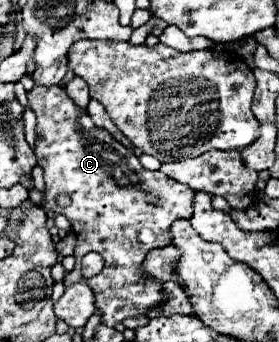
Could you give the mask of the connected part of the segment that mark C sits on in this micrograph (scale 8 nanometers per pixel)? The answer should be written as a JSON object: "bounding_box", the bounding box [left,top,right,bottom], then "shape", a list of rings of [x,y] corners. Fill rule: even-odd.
{"bounding_box":[27,86,195,326],"shape":[[[35,86],[31,92],[27,92],[27,98],[29,98],[29,108],[37,116],[35,156],[37,156],[37,164],[45,170],[45,208],[67,216],[77,236],[77,246],[73,254],[77,264],[65,276],[63,284],[71,286],[75,282],[85,280],[81,274],[81,258],[87,252],[97,252],[105,258],[105,268],[97,276],[87,278],[87,284],[97,294],[95,304],[103,312],[103,324],[115,326],[129,316],[145,314],[149,308],[161,302],[161,284],[147,280],[139,272],[139,266],[145,260],[145,254],[149,250],[163,248],[169,244],[169,226],[175,220],[191,218],[195,192],[189,186],[179,184],[177,180],[171,180],[159,170],[157,172],[145,170],[139,158],[131,152],[131,148],[125,148],[109,132],[105,132],[103,128],[97,128],[87,116],[87,112],[79,108],[61,86]],[[61,192],[71,198],[71,204],[67,208],[61,208],[55,200],[57,194]]]}

